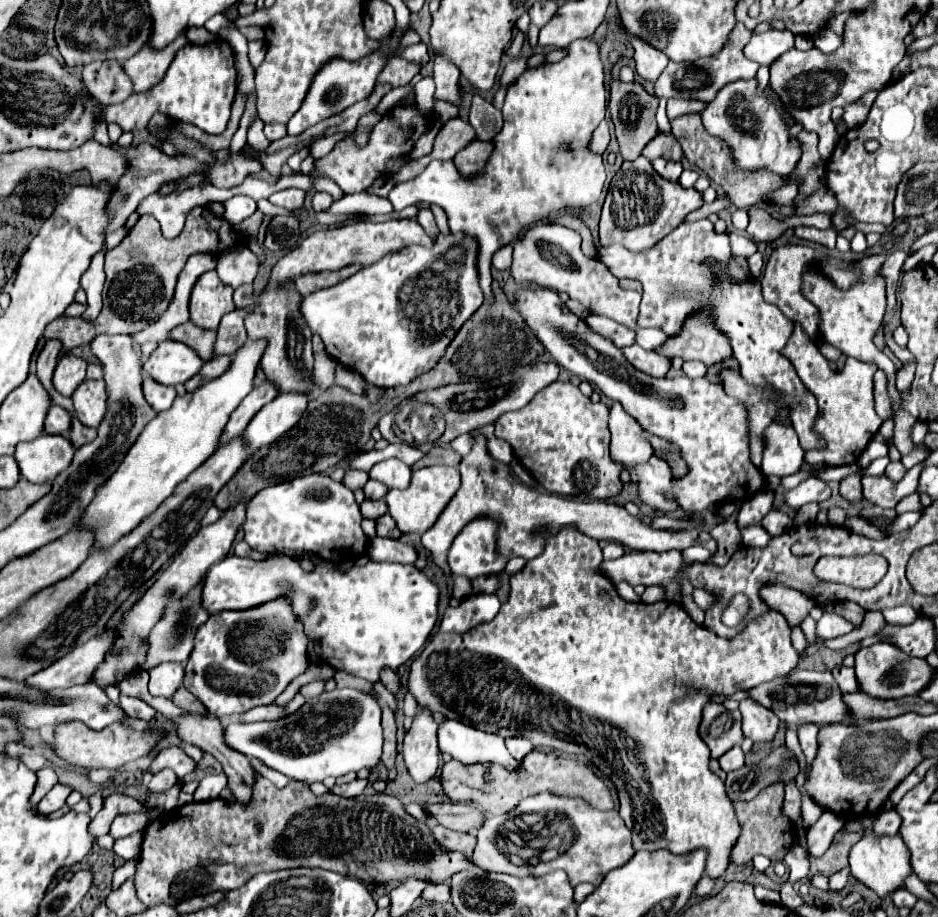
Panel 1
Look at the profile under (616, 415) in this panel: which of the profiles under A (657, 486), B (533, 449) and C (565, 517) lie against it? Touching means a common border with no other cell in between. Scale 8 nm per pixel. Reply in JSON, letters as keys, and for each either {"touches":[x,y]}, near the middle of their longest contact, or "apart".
{"A":{"touches":[644,461]},"B":{"touches":[610,441]},"C":"apart"}

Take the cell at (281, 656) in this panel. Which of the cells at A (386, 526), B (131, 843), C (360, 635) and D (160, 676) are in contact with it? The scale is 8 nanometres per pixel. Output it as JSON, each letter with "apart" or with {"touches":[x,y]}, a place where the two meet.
{"A":"apart","B":"apart","C":{"touches":[266,603]},"D":{"touches":[184,674]}}

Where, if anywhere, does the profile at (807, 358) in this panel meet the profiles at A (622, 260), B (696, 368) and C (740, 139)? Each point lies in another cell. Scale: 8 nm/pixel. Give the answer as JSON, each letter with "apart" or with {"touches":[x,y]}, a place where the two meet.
{"A":{"touches":[807,389]},"B":"apart","C":"apart"}

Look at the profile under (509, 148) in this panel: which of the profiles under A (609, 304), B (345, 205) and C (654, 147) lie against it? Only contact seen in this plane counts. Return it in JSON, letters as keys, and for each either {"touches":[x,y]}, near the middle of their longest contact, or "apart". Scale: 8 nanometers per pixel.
{"A":{"touches":[519,234]},"B":{"touches":[390,202]},"C":"apart"}

